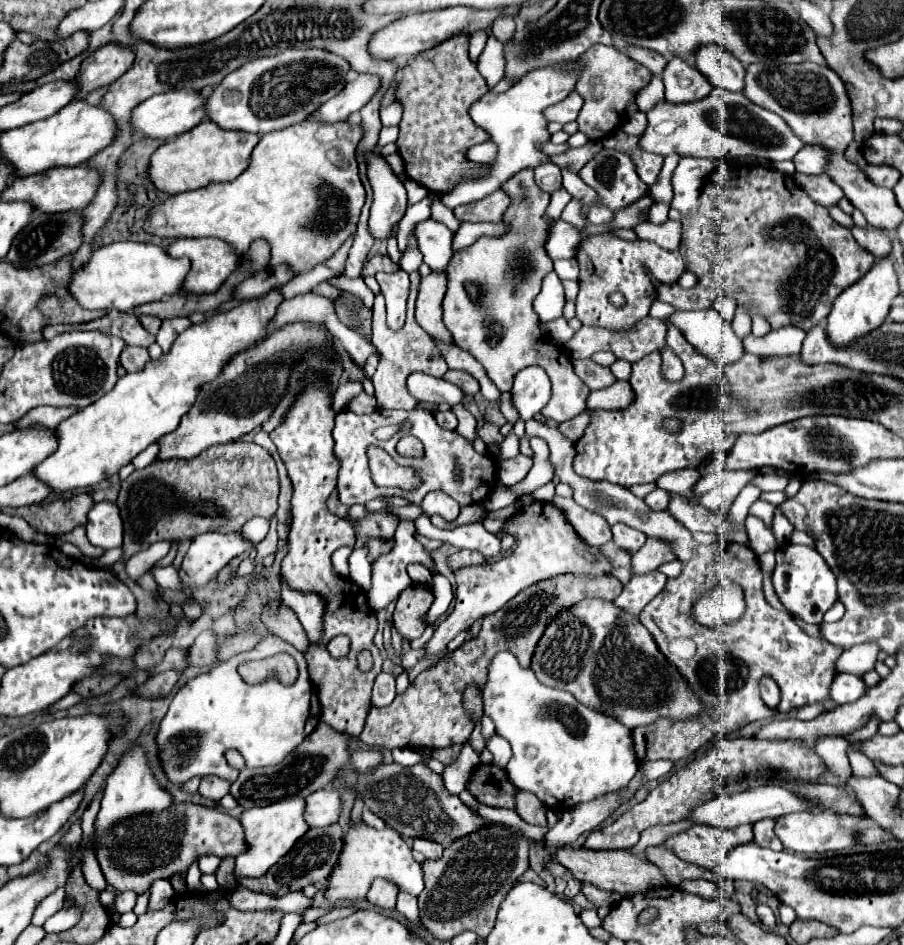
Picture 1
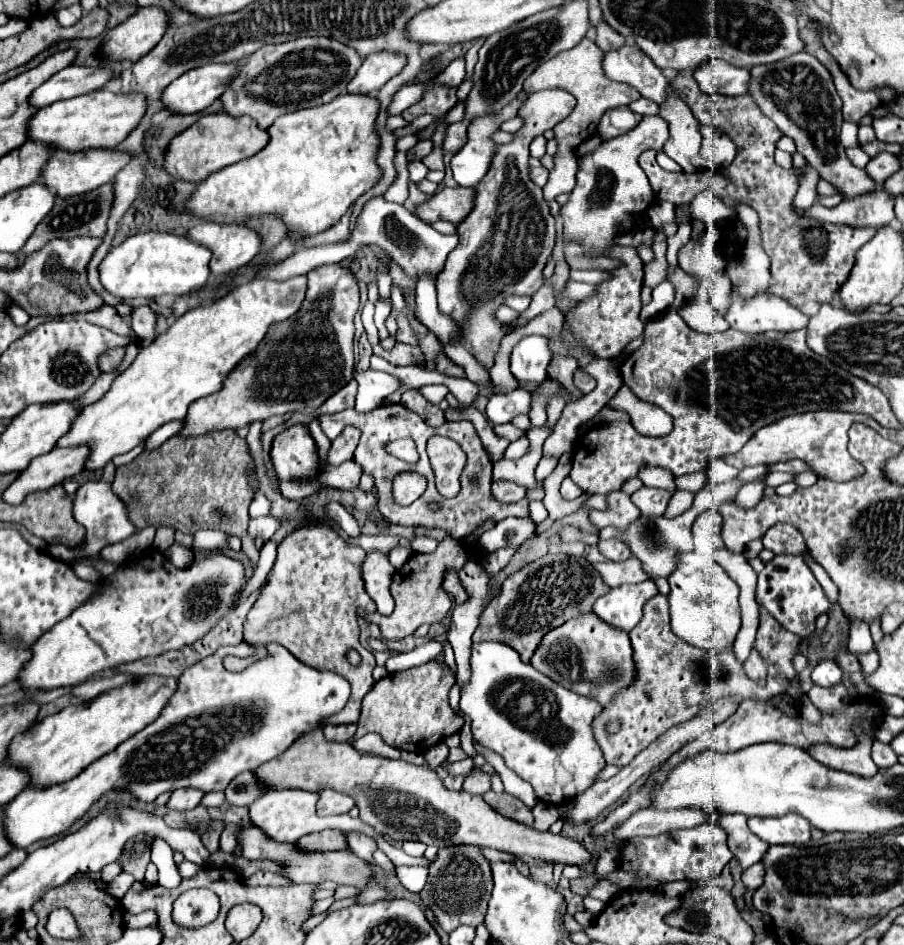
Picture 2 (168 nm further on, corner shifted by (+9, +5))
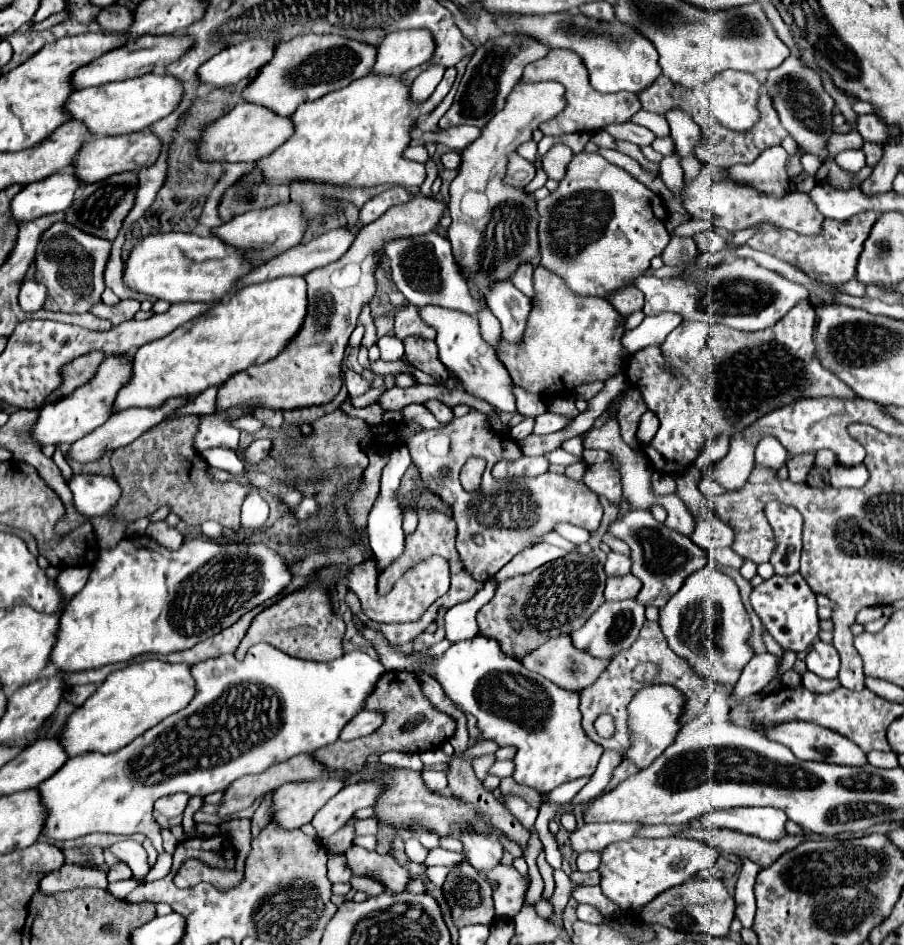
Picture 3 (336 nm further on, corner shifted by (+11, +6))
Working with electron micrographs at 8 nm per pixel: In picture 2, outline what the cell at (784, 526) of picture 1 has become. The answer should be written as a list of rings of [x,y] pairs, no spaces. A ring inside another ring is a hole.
[[[775,524],[763,536],[763,546],[773,554],[803,554],[805,542],[801,532],[791,524]]]

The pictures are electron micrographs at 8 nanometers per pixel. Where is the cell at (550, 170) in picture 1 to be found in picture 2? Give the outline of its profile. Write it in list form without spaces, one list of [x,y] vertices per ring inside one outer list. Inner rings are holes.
[[[531,158],[529,160],[529,176],[531,176],[531,180],[537,184],[537,186],[545,186],[545,182],[547,182],[547,168],[543,168],[543,164],[541,164],[541,160],[539,158]]]

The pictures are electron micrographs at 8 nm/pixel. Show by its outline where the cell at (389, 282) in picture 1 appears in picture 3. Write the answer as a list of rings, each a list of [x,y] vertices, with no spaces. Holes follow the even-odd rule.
[[[385,335],[377,341],[377,345],[381,351],[381,361],[399,361],[403,357],[403,343],[399,339]]]

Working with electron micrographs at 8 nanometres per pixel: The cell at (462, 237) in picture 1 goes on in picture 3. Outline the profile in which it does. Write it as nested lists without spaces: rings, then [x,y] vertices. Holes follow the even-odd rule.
[[[427,233],[413,239],[397,239],[387,243],[385,253],[391,261],[391,275],[397,289],[405,295],[405,299],[417,307],[437,305],[447,309],[457,309],[469,315],[475,315],[481,307],[477,301],[471,299],[467,291],[467,281],[461,275],[459,265],[451,253],[451,243],[441,235]],[[473,307],[473,309],[471,309]]]

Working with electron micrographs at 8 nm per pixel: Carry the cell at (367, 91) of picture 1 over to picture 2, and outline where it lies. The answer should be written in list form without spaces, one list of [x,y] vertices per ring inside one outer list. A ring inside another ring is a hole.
[[[377,52],[363,60],[351,84],[347,84],[347,92],[355,94],[375,94],[387,80],[391,80],[403,68],[405,60],[393,52]]]

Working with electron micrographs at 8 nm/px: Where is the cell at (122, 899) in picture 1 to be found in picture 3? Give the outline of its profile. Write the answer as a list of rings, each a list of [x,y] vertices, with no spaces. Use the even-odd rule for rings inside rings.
[[[115,863],[115,865],[109,867],[107,877],[109,877],[109,883],[121,881],[121,879],[131,879],[131,877],[133,877],[133,871],[131,871],[129,865],[125,865],[125,863]]]

